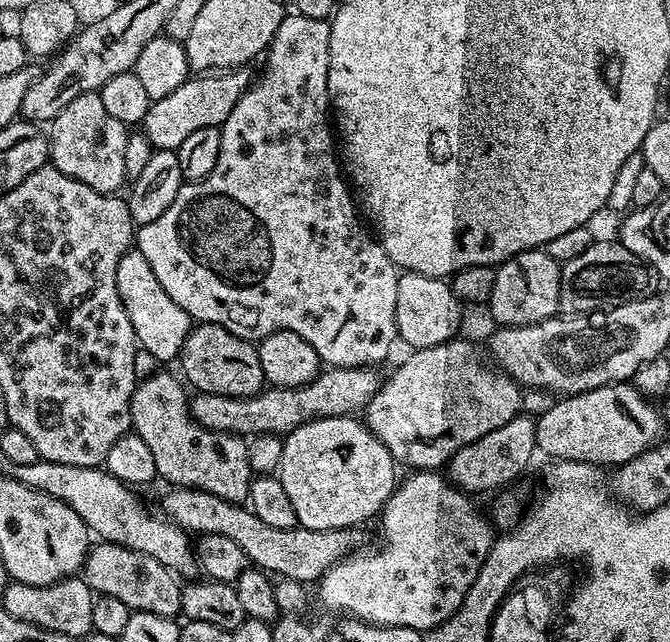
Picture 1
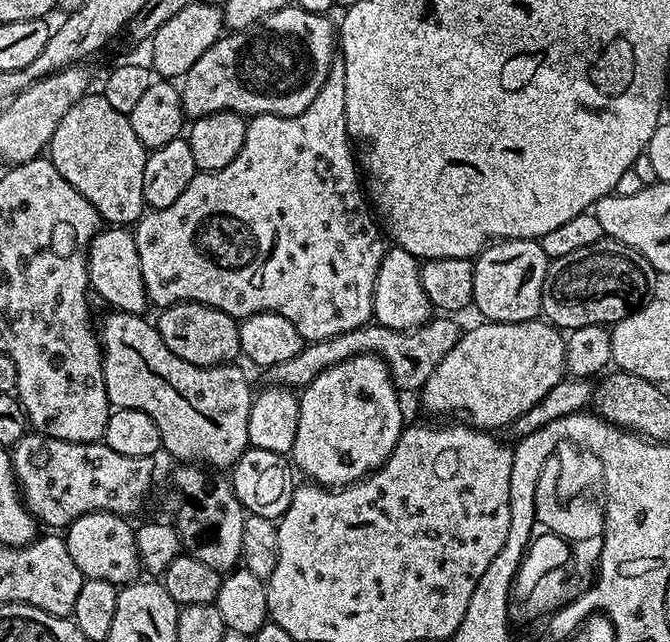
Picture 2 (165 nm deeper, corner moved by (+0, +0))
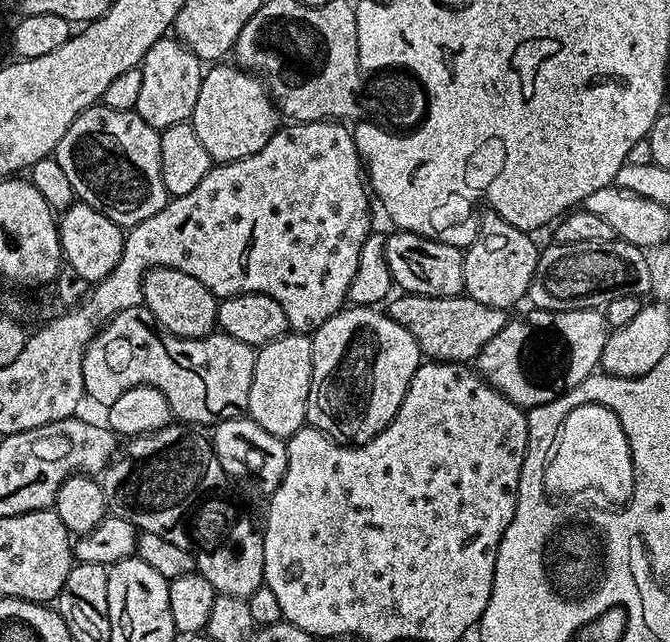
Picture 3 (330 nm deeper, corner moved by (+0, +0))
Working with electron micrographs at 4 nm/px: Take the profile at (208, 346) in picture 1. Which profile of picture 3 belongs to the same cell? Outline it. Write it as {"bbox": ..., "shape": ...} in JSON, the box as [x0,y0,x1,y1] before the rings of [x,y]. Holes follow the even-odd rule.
{"bbox":[142,268,218,338],"shape":[[[149,268],[142,282],[143,307],[152,313],[153,320],[164,331],[182,338],[202,338],[217,327],[216,309],[218,298],[198,278],[182,274],[173,268]]]}

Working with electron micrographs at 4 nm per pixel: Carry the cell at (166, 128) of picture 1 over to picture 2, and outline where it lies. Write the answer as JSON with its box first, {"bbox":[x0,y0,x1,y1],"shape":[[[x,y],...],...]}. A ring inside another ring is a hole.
{"bbox":[179,8,338,118],"shape":[[[297,8],[274,10],[263,16],[257,24],[251,24],[241,32],[229,31],[213,42],[210,50],[190,66],[190,70],[179,85],[180,101],[185,117],[209,116],[219,112],[238,112],[245,118],[274,114],[275,116],[297,116],[318,98],[318,90],[330,74],[330,66],[338,52],[338,28],[328,21],[327,15],[310,14]]]}

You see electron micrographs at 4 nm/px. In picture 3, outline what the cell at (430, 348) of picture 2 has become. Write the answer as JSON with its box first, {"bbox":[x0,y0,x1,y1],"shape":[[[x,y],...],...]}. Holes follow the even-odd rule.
{"bbox":[386,292,510,364],"shape":[[[413,292],[396,294],[387,301],[386,311],[398,326],[406,326],[418,342],[421,353],[429,361],[462,364],[475,361],[476,356],[508,324],[510,316],[503,308],[482,306],[466,294],[458,296],[419,296]]]}

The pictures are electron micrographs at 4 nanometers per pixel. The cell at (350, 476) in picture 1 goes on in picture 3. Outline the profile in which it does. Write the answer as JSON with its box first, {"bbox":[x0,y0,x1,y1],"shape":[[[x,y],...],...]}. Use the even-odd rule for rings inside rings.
{"bbox":[306,306,422,446],"shape":[[[345,306],[326,318],[326,322],[311,333],[311,338],[314,370],[306,406],[307,423],[340,444],[355,446],[370,442],[396,417],[406,390],[420,368],[422,353],[414,334],[410,334],[406,326],[398,326],[398,322],[379,307]]]}

